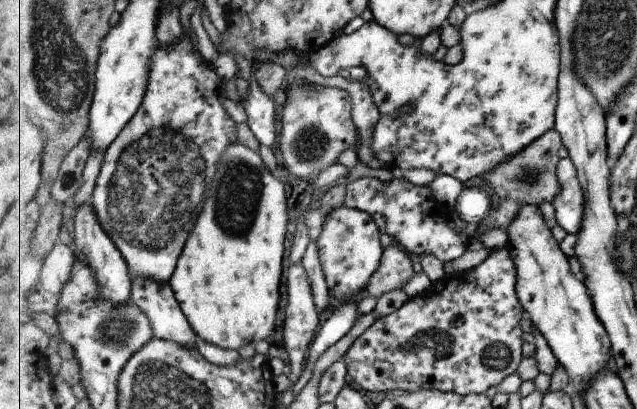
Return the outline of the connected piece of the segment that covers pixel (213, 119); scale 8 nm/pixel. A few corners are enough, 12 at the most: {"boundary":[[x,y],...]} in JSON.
{"boundary":[[187,33],[91,199],[133,278],[169,284],[239,142]]}

